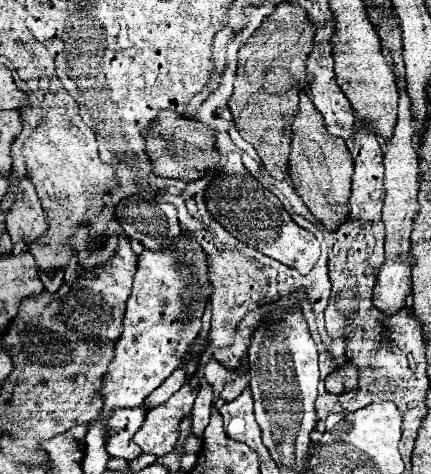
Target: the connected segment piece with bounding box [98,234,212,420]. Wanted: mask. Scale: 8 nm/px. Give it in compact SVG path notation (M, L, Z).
M182 234L178 240L174 240L174 248L168 248L164 252L152 252L144 250L138 256L138 270L134 276L132 294L128 298L126 306L126 318L124 318L124 332L120 340L116 342L116 358L108 366L108 374L104 378L102 398L104 398L104 410L98 420L108 418L114 408L134 408L140 406L150 392L154 392L180 364L182 356L188 350L188 346L196 340L200 326L202 326L202 314L204 306L212 294L212 286L208 282L208 270L202 248L196 244L196 240L190 234Z

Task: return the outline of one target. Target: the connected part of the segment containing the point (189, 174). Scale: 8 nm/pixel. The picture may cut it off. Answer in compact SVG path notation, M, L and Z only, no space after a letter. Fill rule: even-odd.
M162 110L152 124L152 130L146 136L148 156L152 158L154 172L164 178L180 178L180 180L198 180L208 170L214 170L220 154L216 150L216 132L202 122L190 120L178 112Z

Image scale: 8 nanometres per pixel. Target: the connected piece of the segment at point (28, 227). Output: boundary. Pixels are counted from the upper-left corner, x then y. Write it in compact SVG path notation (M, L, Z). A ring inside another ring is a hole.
M24 180L24 192L18 194L16 206L6 214L6 228L14 244L32 244L46 234L48 220L30 180Z

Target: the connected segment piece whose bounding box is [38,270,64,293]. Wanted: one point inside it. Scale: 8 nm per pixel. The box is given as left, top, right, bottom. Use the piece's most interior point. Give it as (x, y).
(51, 284)

